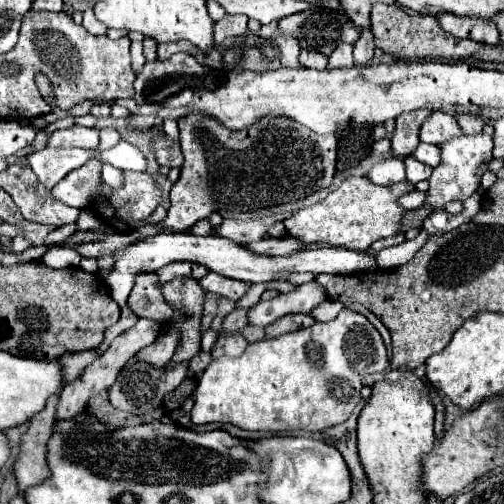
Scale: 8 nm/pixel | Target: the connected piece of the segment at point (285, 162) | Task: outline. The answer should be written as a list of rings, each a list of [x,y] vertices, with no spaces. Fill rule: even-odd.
[[[190,113],[190,117],[182,117],[180,127],[180,145],[184,153],[184,165],[180,179],[174,183],[170,191],[172,207],[168,217],[162,221],[164,227],[172,227],[176,231],[186,231],[196,221],[206,219],[210,213],[242,213],[254,211],[260,207],[272,207],[288,201],[302,199],[322,187],[328,187],[334,179],[336,171],[336,135],[318,135],[288,117],[262,117],[254,125],[230,131],[224,129],[220,121],[214,117],[206,117],[206,113]]]

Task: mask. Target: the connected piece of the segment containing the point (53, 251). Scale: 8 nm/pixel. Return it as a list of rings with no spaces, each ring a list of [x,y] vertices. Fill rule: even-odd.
[[[53,246],[42,257],[42,262],[56,269],[65,267],[78,267],[82,255],[72,247]]]

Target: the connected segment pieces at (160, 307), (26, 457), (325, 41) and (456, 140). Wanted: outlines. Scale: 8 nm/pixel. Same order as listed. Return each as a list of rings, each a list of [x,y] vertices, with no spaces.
[[[142,273],[136,279],[136,285],[128,297],[128,307],[136,317],[156,319],[160,323],[166,321],[184,321],[186,317],[172,309],[162,297],[162,285],[158,283],[156,273]]]
[[[58,395],[46,401],[46,407],[28,421],[28,431],[22,435],[20,457],[14,465],[20,493],[26,487],[42,483],[50,475],[46,467],[46,443],[52,437],[56,407],[58,407]]]
[[[308,9],[280,19],[282,33],[298,37],[300,47],[324,53],[326,57],[340,43],[356,43],[360,31],[342,11]]]
[[[462,133],[458,137],[452,137],[450,141],[444,141],[440,145],[440,151],[442,151],[442,161],[432,171],[432,177],[428,179],[430,189],[428,189],[426,205],[434,209],[442,209],[452,199],[464,201],[478,189],[480,177],[488,169],[488,163],[492,161],[492,137],[486,133],[478,133],[478,135]]]

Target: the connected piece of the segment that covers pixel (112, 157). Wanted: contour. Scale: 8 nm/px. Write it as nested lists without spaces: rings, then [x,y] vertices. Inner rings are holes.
[[[118,141],[114,147],[106,149],[106,151],[98,151],[96,153],[98,161],[102,163],[110,163],[112,167],[116,169],[122,169],[122,171],[146,171],[148,167],[148,159],[144,157],[144,153],[130,145],[128,141]]]

